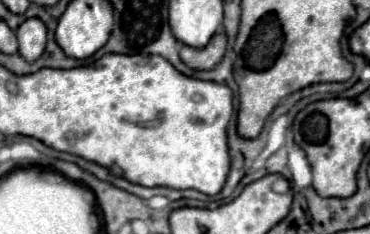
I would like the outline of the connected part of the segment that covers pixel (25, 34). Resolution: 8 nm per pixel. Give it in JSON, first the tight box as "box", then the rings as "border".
{"box":[16,17,46,61],"border":[[[36,17],[26,19],[18,27],[16,37],[18,37],[18,43],[20,43],[18,53],[26,61],[36,61],[46,47],[46,25],[44,25],[42,19],[36,19]]]}

